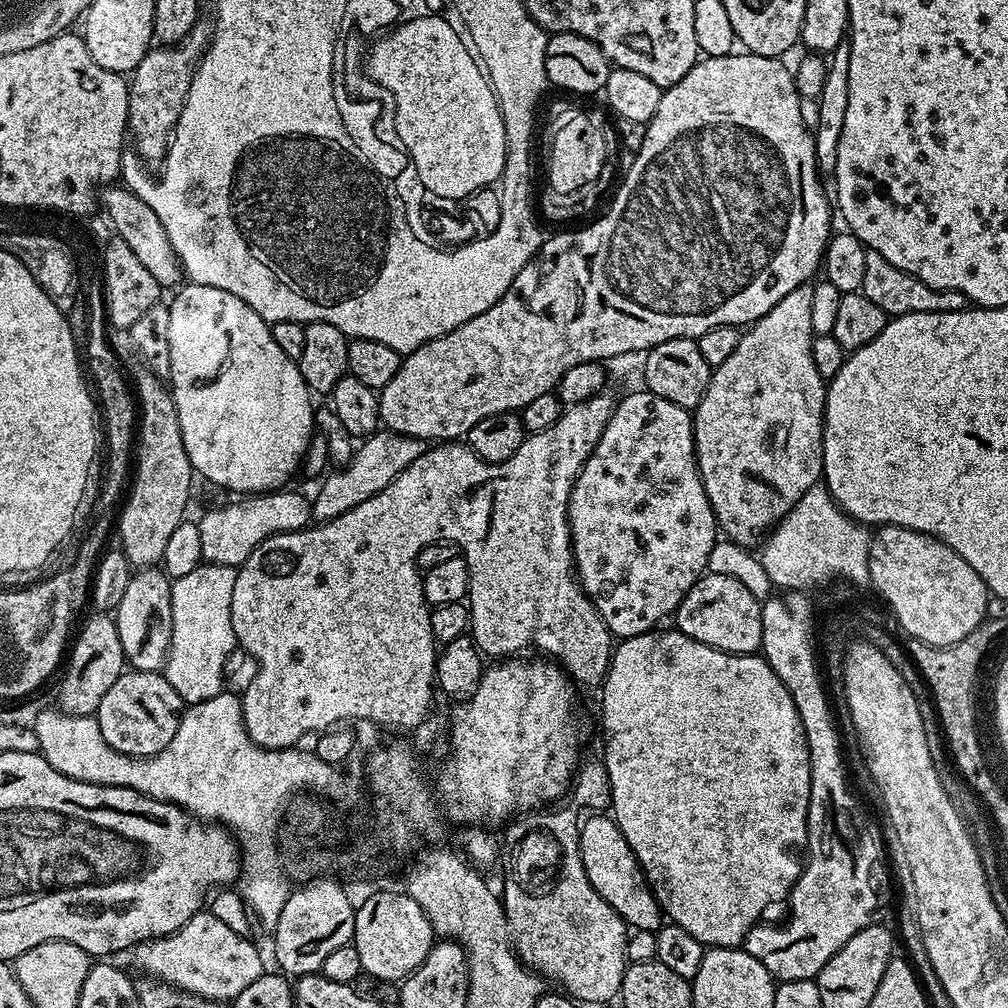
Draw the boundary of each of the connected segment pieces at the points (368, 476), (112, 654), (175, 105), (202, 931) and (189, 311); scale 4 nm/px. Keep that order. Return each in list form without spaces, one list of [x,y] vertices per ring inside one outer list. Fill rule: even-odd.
[[[380,430],[367,437],[353,453],[350,464],[337,469],[332,476],[327,475],[322,486],[311,501],[312,520],[324,523],[340,517],[367,498],[374,497],[386,488],[406,467],[428,449],[427,441],[396,432]]]
[[[93,614],[84,624],[80,637],[70,648],[66,660],[68,673],[60,684],[59,707],[70,716],[90,716],[95,714],[106,695],[106,690],[118,682],[118,678],[126,670],[126,661],[122,654],[122,642],[118,642],[118,630],[115,619],[108,614]]]
[[[204,18],[197,19],[195,26],[177,44],[153,46],[130,73],[128,85],[128,131],[136,139],[135,151],[145,165],[159,165],[168,154],[168,145],[176,131],[176,124],[184,109],[190,86],[194,82],[196,65],[212,44],[214,28]]]
[[[201,910],[177,932],[136,945],[134,955],[145,977],[207,1001],[231,1002],[266,971],[264,960],[252,942],[247,936],[234,934],[230,926],[225,926],[209,910]]]
[[[191,282],[185,283],[170,300],[170,370],[167,379],[170,381],[170,391],[178,406],[178,426],[182,430],[182,442],[186,446],[186,454],[192,463],[192,471],[197,477],[205,476],[212,484],[220,488],[229,488],[232,494],[268,493],[283,489],[288,479],[295,472],[301,471],[304,455],[314,435],[314,399],[308,384],[302,378],[299,363],[289,356],[274,342],[269,321],[264,320],[242,298],[234,298],[226,290],[218,290],[214,286],[202,286]]]

